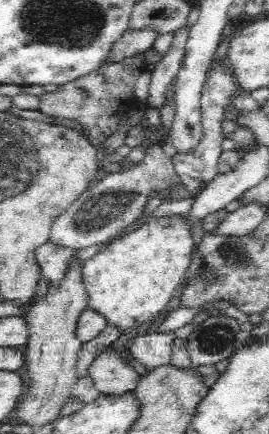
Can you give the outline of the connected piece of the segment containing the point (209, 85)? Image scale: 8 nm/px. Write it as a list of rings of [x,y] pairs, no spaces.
[[[227,58],[212,59],[200,95],[201,141],[199,141],[199,145],[195,147],[193,153],[181,153],[172,157],[176,173],[181,177],[184,188],[191,192],[191,197],[195,197],[195,192],[199,187],[205,186],[205,184],[211,182],[219,174],[217,163],[223,151],[221,145],[223,145],[223,140],[226,138],[226,135],[223,134],[223,121],[227,119],[227,113],[231,111],[227,107],[233,107],[233,101],[237,97],[243,97],[247,94],[247,91],[239,86],[239,82],[235,81],[235,72],[231,70],[231,64],[227,62]]]

